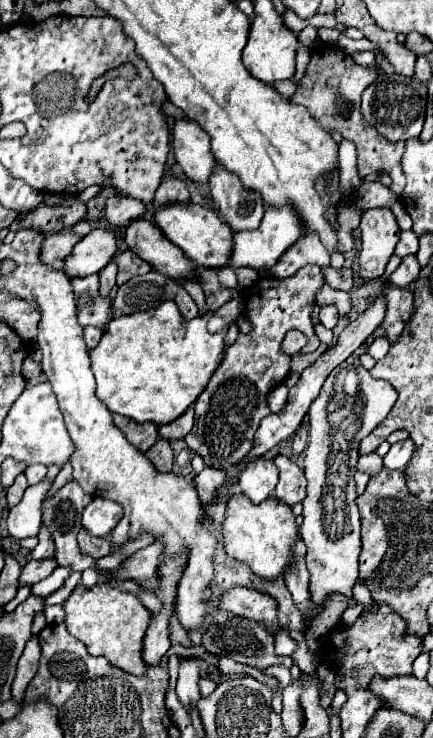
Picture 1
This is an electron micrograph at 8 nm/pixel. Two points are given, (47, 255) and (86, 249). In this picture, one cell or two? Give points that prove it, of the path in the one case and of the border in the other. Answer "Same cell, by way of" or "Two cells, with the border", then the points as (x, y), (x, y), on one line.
Two cells, with the border (63, 270), (63, 262), (66, 260), (66, 257), (70, 255), (71, 250), (74, 249), (74, 247), (83, 238)

